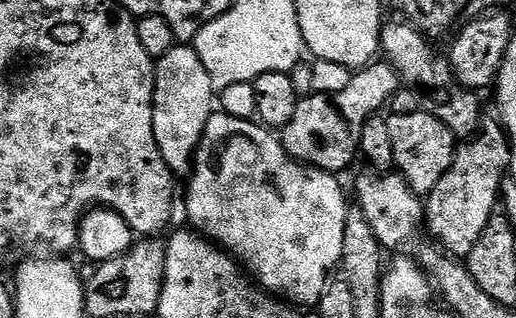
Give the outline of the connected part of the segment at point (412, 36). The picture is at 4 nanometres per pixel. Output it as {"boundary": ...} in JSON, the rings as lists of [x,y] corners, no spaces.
{"boundary":[[[387,22],[382,28],[380,51],[385,62],[396,72],[401,86],[412,89],[416,97],[420,97],[422,110],[444,121],[453,133],[455,140],[466,141],[478,134],[483,122],[482,103],[479,92],[460,85],[450,67],[449,58],[430,48],[431,40],[423,35],[417,27],[405,22]]]}

